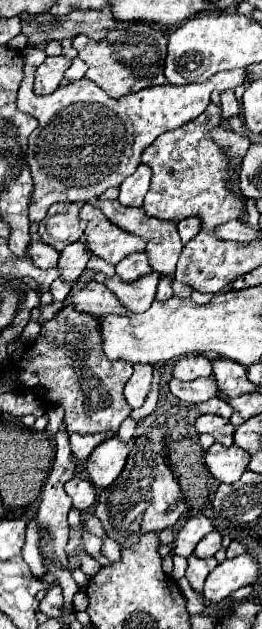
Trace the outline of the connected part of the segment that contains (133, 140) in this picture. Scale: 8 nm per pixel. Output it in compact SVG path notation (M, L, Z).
M27 46L21 50L23 62L25 62L25 78L19 86L17 92L17 110L37 118L39 126L31 132L29 136L29 148L27 148L27 164L33 174L35 190L29 200L29 220L31 222L41 222L49 210L51 204L55 202L89 202L97 196L101 196L107 188L119 186L127 176L131 176L137 166L141 164L141 154L143 150L163 132L175 130L183 126L185 122L191 122L197 118L207 104L211 102L211 92L219 90L233 90L239 84L245 82L245 70L227 70L227 72L217 72L209 80L201 84L183 84L183 86L173 86L173 84L161 84L161 86L151 86L145 90L139 90L137 94L127 94L125 98L109 98L99 86L89 82L87 78L75 80L73 84L59 86L57 92L51 92L47 96L37 96L33 92L33 74L37 66L47 58L43 48Z

